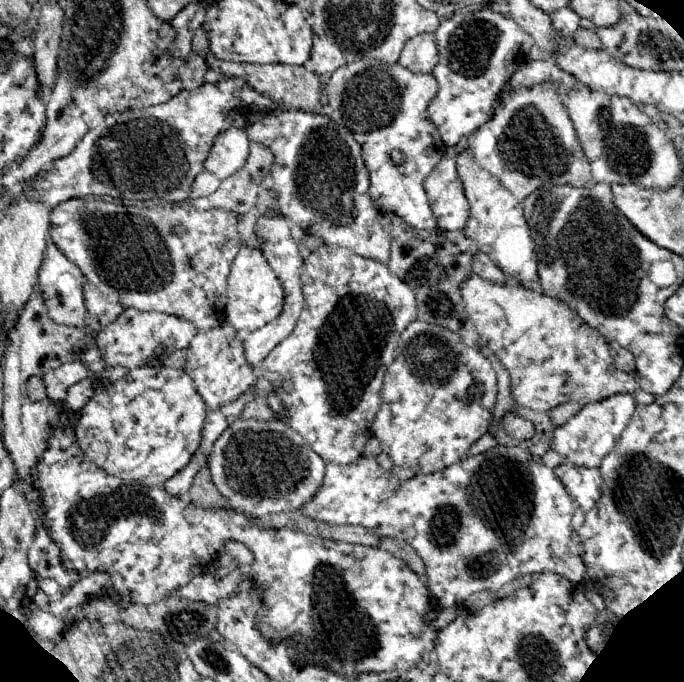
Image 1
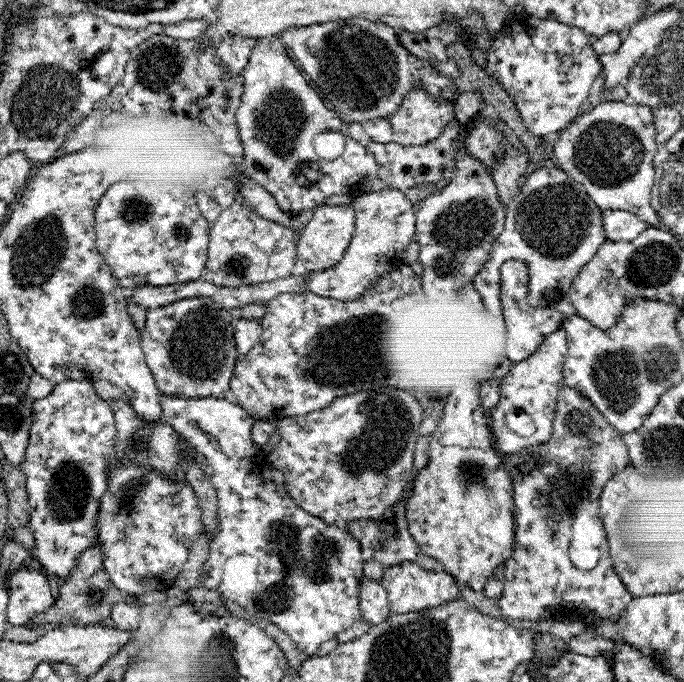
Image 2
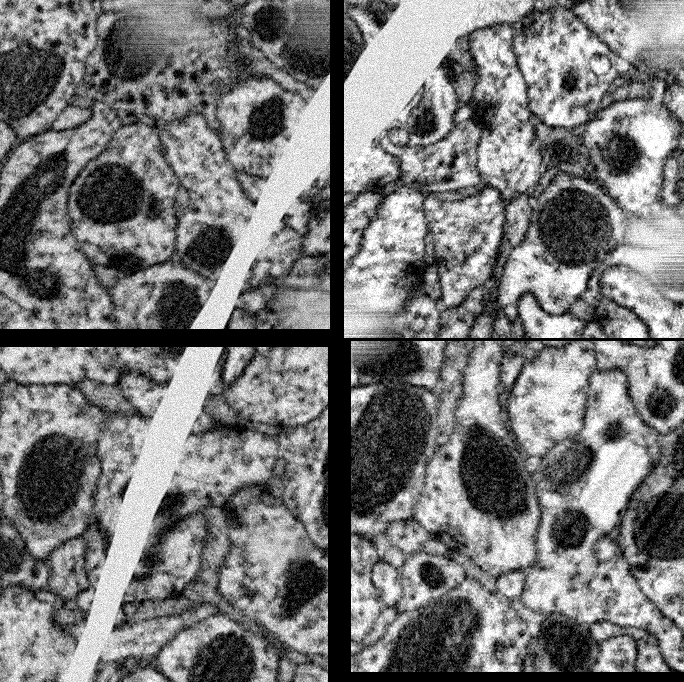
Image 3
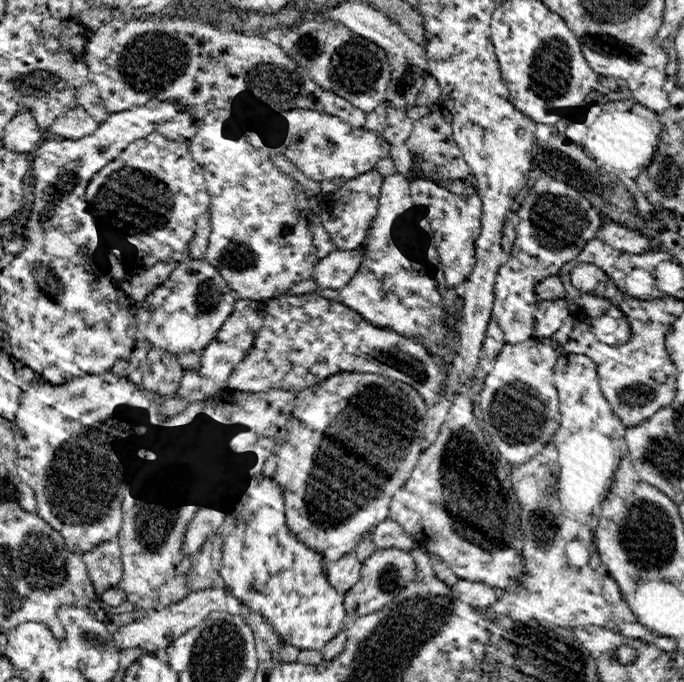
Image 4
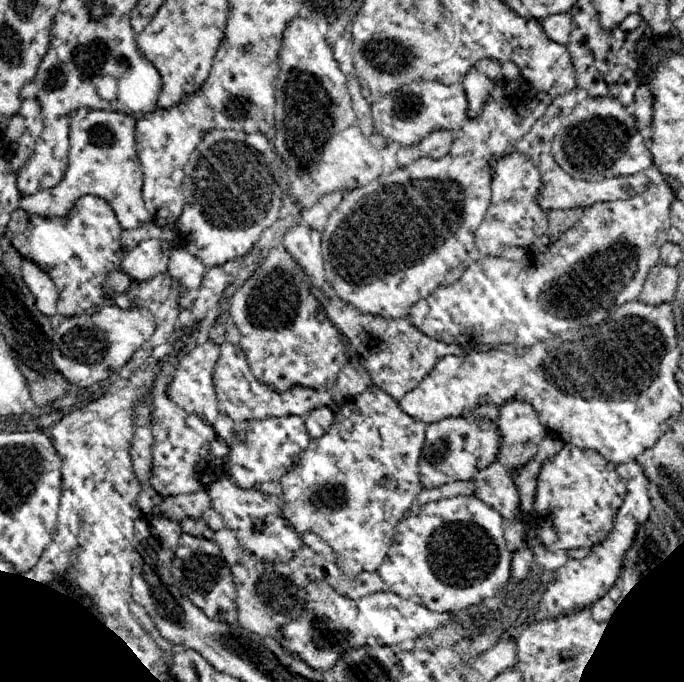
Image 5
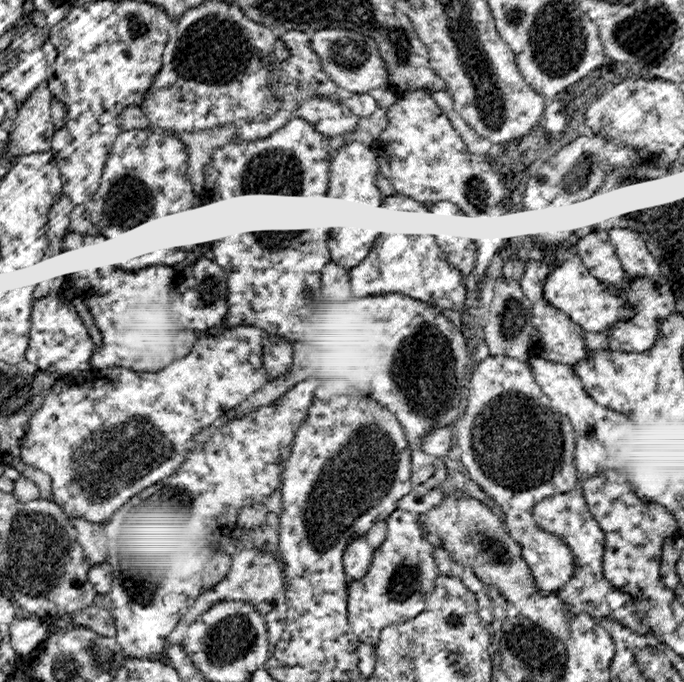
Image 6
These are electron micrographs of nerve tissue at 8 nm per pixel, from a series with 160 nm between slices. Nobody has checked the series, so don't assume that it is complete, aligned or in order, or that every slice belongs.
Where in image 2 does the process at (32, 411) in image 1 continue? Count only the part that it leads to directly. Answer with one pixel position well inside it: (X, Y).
(176, 96)

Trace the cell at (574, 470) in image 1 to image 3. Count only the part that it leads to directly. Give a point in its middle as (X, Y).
(387, 579)

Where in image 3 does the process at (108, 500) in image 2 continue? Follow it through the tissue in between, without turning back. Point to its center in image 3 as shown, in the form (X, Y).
(175, 563)

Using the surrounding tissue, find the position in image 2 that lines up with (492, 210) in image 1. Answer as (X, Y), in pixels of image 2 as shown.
(537, 379)

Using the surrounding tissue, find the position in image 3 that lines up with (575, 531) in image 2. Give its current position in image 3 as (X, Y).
(597, 528)

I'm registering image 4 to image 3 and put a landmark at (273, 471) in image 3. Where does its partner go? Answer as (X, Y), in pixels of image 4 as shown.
(271, 444)

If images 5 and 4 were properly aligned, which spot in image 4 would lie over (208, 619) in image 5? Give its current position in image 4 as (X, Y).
(320, 29)

